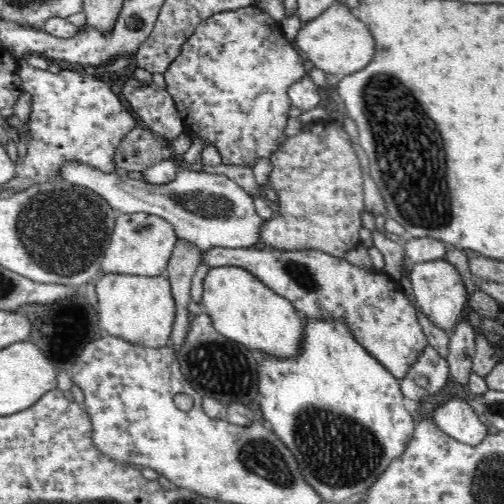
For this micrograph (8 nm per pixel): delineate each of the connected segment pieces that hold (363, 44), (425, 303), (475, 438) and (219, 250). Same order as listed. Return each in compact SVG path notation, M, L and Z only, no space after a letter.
M332 2L330 6L308 22L302 22L297 34L297 45L306 52L316 68L325 73L340 76L362 70L374 56L374 37L366 23L362 22L344 3Z
M431 259L428 262L410 262L411 286L413 297L420 311L428 315L432 324L450 334L464 316L467 300L466 286L456 268L445 259Z
M450 396L444 404L440 404L430 416L430 420L448 436L472 447L479 446L485 440L486 434L492 430L478 419L475 410L465 399L458 396Z
M212 246L206 252L200 252L200 259L208 266L245 267L276 294L288 299L302 318L342 320L350 327L354 339L399 382L429 345L419 324L417 310L402 291L402 281L386 271L361 268L346 259L311 248L280 252L266 248Z

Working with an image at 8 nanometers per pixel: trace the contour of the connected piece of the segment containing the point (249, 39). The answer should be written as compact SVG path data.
M252 4L244 8L236 8L236 10L218 12L218 14L212 14L210 18L202 20L191 32L190 38L186 38L186 42L182 42L182 50L171 60L170 66L166 66L163 77L166 81L166 91L174 99L176 109L182 117L185 132L198 134L206 145L214 145L214 148L218 149L219 156L222 157L222 164L247 164L252 167L259 158L268 159L286 140L283 134L291 107L291 100L287 93L288 86L292 86L294 82L298 82L298 78L306 75L303 63L304 60L298 55L296 49L284 37L280 22L275 21L269 14Z

